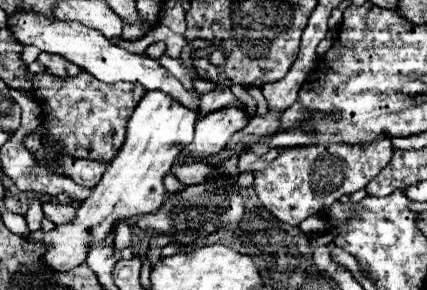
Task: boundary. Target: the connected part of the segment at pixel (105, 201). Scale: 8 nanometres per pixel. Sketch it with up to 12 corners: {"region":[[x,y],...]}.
{"region":[[146,92],[76,218],[28,240],[68,272],[120,222],[158,212],[198,112]]}

